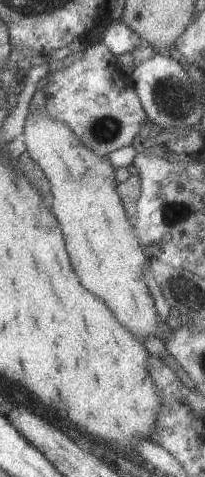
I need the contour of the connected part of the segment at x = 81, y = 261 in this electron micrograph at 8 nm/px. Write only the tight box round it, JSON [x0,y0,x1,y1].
[24,108,160,339]

